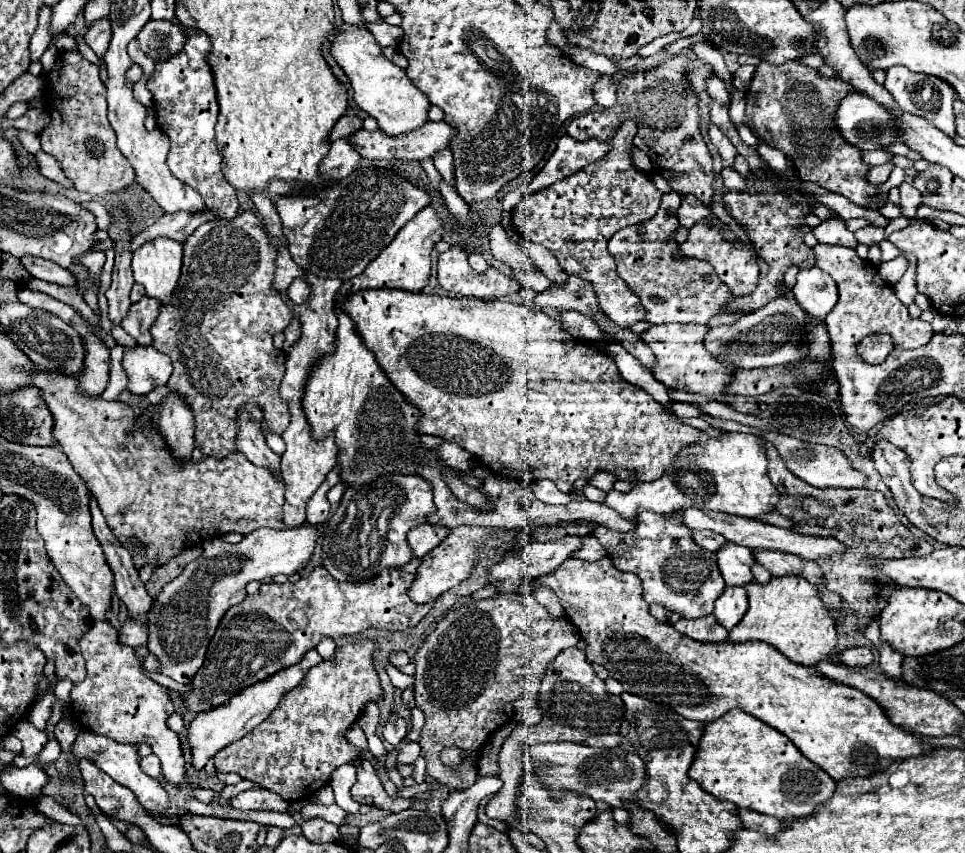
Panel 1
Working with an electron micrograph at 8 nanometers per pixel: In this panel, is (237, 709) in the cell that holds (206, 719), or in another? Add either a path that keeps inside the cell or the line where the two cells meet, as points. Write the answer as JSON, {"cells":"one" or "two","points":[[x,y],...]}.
{"cells":"one","points":[[223,722]]}

